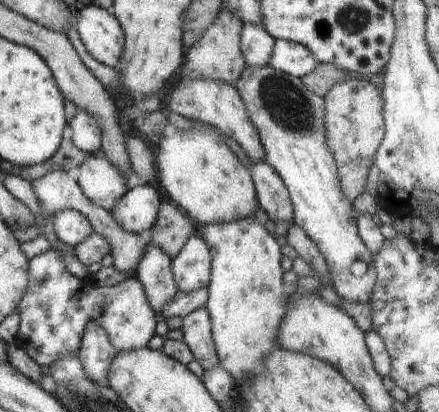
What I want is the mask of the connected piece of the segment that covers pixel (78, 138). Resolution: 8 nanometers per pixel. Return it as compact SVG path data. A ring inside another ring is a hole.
M78 110L69 126L72 128L71 139L76 148L86 152L87 156L101 153L102 131L96 118L84 110Z

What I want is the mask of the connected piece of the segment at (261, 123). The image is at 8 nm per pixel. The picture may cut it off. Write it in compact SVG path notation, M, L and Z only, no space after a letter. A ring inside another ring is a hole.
M246 65L242 76L234 82L234 86L237 88L242 102L244 102L250 122L258 132L258 138L260 138L262 148L264 148L265 161L276 170L276 174L282 178L282 182L286 185L286 190L288 190L292 201L293 222L306 232L306 235L316 244L326 261L332 288L340 298L349 302L358 304L369 302L376 284L373 257L358 234L352 213L353 202L348 200L342 192L334 156L328 148L328 142L326 142L324 126L326 110L323 97L309 91L301 78L281 73L270 65ZM355 262L366 264L364 274L358 274L358 276L352 274L352 264Z

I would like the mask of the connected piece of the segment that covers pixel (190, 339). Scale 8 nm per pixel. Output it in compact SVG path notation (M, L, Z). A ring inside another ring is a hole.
M198 308L185 316L182 320L181 330L184 342L204 370L212 368L219 363L214 339L211 336L211 320L207 308Z

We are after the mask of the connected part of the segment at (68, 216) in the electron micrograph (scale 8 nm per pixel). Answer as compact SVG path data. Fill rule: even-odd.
M61 210L56 212L54 226L50 233L62 240L63 244L77 245L92 234L92 223L81 212L75 210Z

